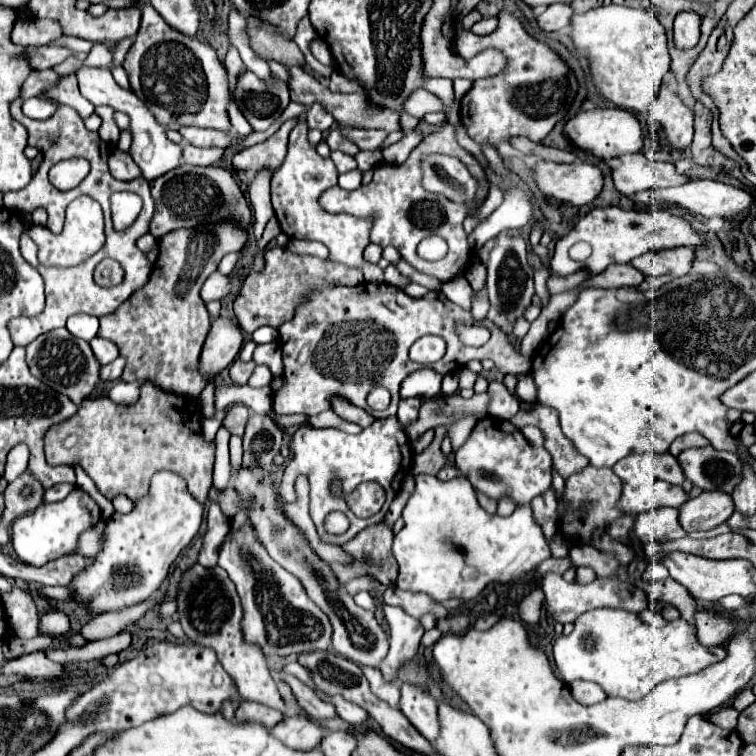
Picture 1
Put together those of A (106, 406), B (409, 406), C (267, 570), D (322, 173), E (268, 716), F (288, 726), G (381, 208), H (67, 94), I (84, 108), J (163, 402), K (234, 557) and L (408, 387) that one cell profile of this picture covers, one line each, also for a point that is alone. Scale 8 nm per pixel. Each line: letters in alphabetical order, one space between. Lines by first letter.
A J
B
C K
D
E
F
G
H I
L

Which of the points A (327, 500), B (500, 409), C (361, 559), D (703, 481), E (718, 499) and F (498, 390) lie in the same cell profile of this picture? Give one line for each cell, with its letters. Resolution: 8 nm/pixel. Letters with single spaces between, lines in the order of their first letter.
A
B F
C
D
E

